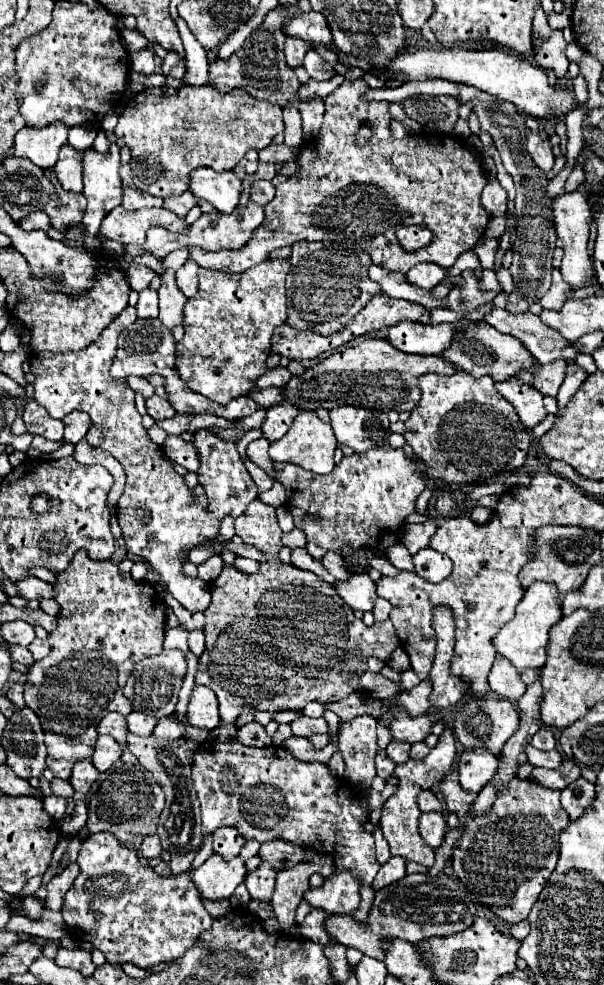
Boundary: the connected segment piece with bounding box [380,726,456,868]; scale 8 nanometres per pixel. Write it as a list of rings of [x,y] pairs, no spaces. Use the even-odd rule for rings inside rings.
[[[450,726],[444,728],[438,744],[430,750],[430,754],[418,762],[406,762],[402,766],[396,766],[396,792],[384,802],[382,806],[382,816],[380,816],[380,828],[384,832],[384,838],[388,840],[390,852],[392,856],[402,856],[406,860],[418,862],[426,868],[430,868],[434,864],[434,850],[422,840],[420,832],[418,832],[418,818],[420,818],[420,808],[416,804],[416,798],[422,790],[432,788],[434,784],[442,782],[442,778],[452,770],[452,764],[456,760],[456,738],[454,738],[454,730]]]

